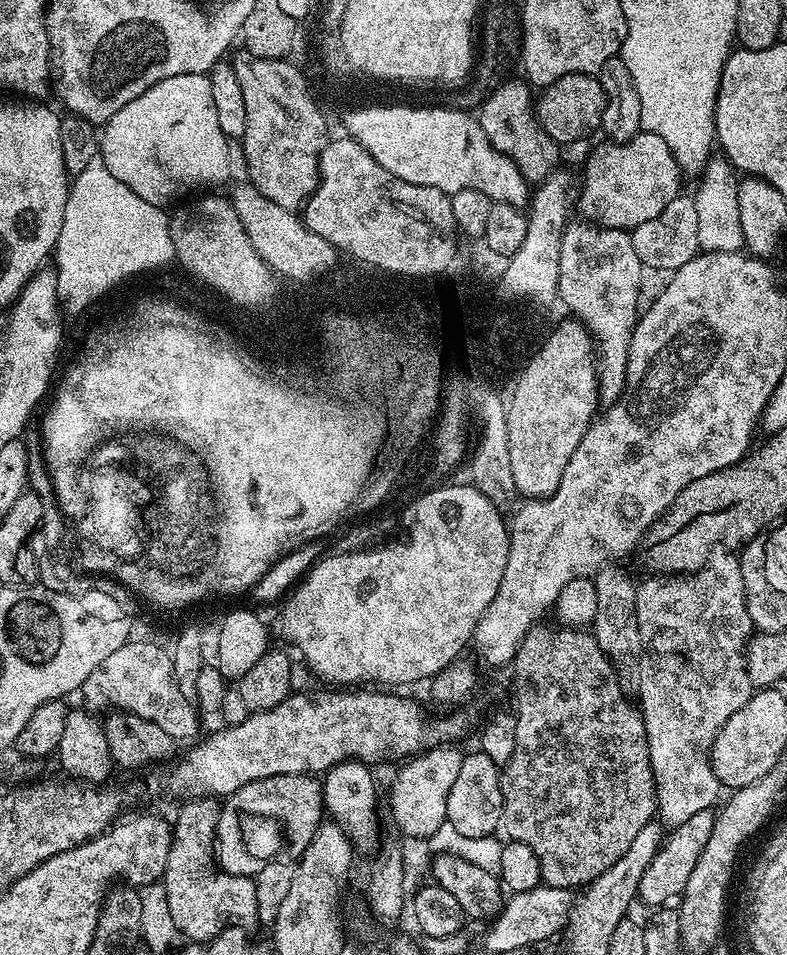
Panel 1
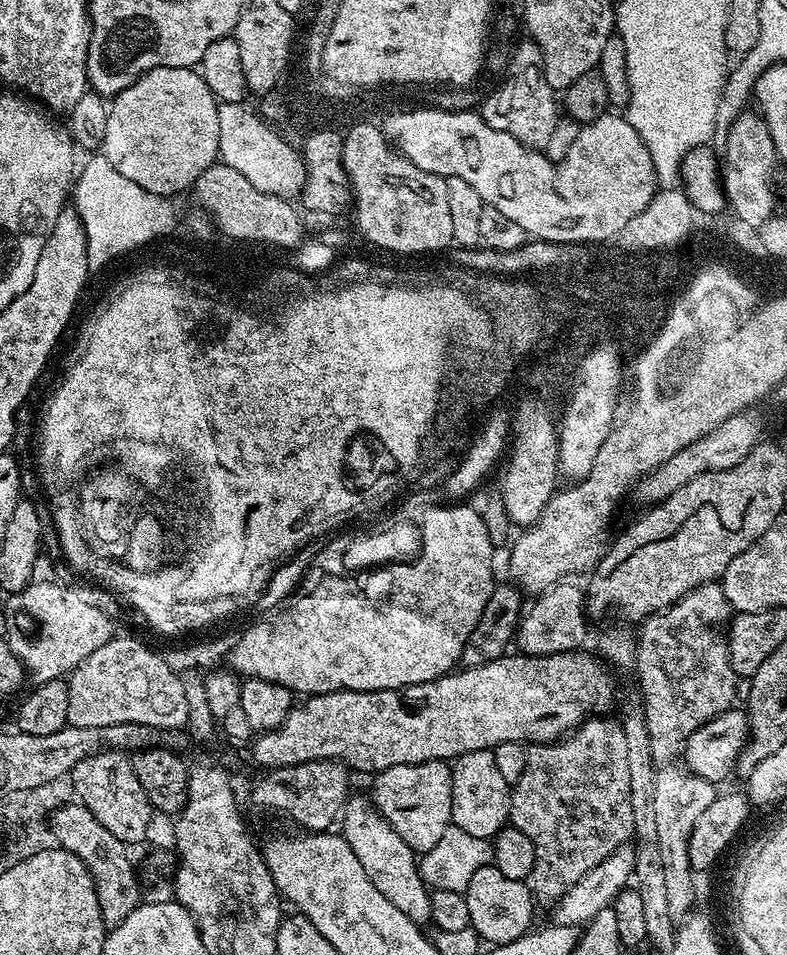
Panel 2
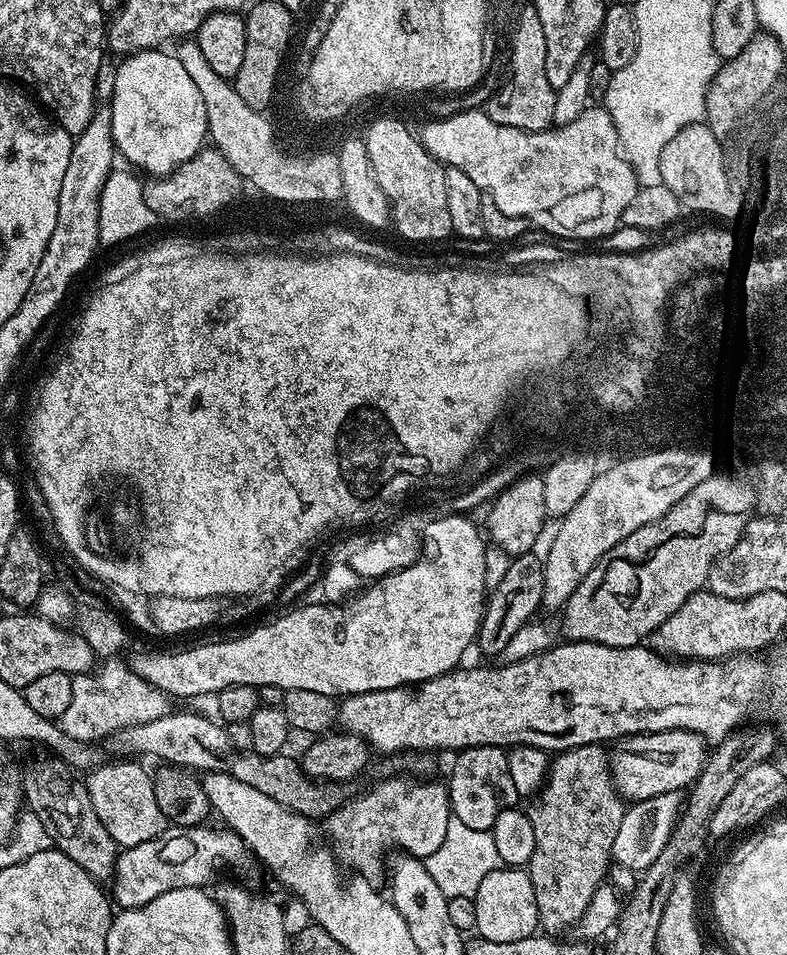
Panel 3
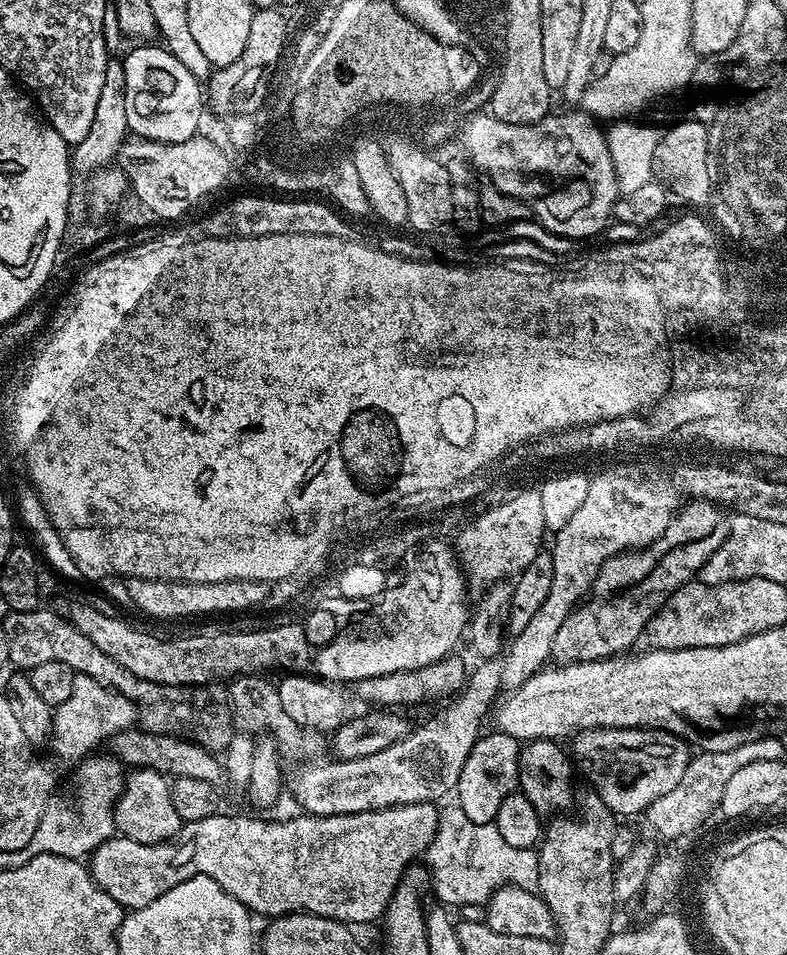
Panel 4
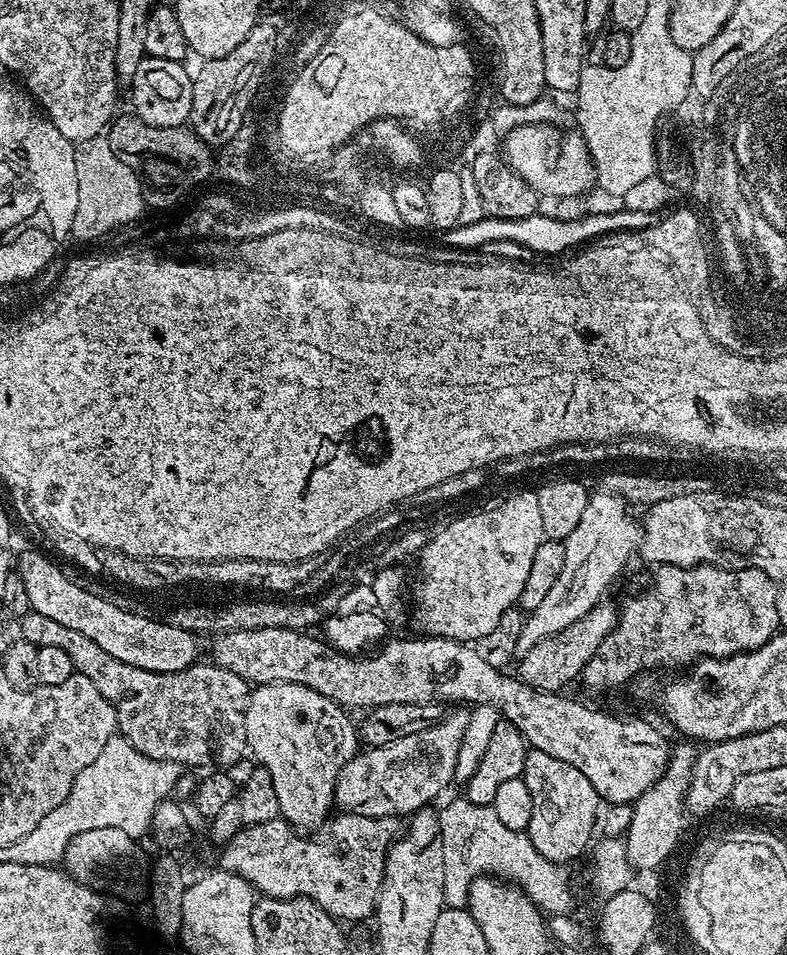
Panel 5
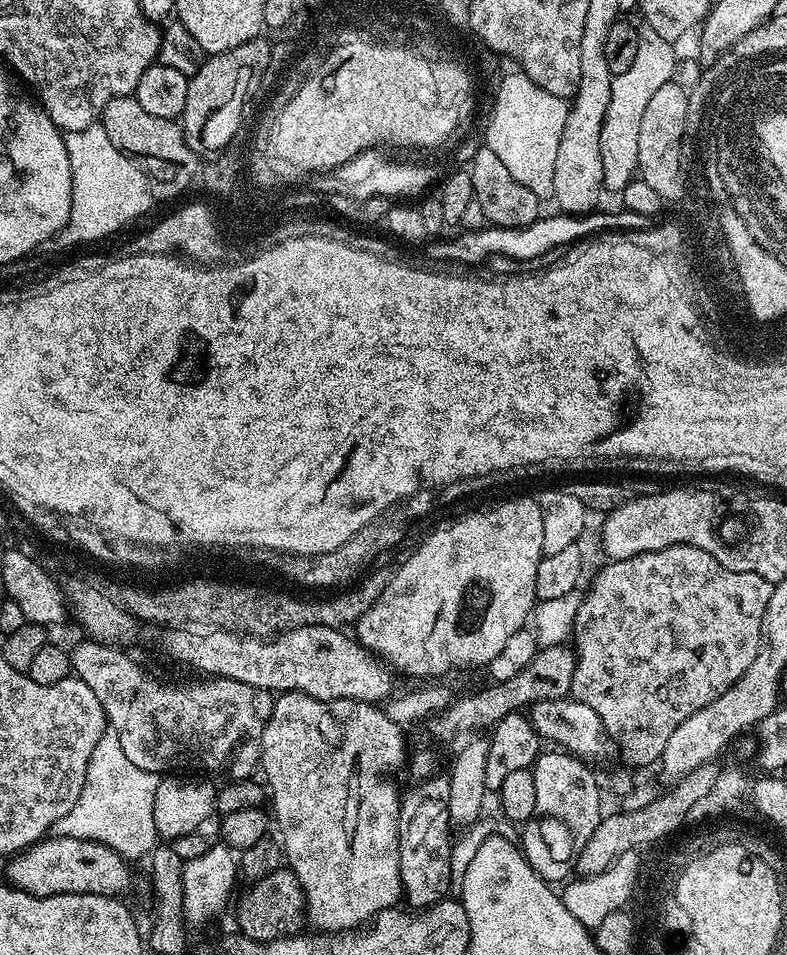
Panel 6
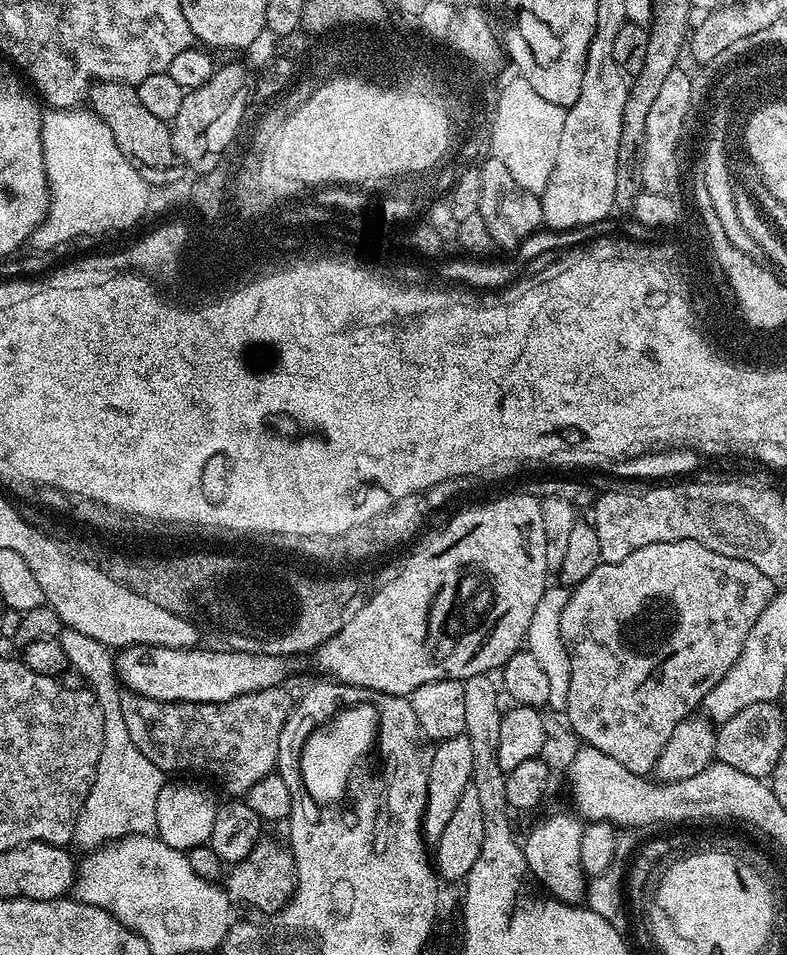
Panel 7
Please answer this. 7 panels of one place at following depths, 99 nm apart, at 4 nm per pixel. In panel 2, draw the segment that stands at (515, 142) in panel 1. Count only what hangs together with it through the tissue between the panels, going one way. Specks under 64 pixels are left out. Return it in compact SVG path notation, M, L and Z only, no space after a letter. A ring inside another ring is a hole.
M530 38L524 41L512 52L508 60L508 77L495 89L494 94L488 94L479 105L478 114L494 130L502 130L502 134L510 134L510 138L518 138L528 148L542 150L546 142L554 135L554 126L558 119L557 89L546 82L542 50Z

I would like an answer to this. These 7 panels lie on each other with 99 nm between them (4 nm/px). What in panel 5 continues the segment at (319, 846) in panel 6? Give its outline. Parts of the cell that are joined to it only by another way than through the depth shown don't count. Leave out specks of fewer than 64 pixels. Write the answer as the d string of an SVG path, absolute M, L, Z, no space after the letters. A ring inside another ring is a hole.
M258 684L251 689L248 698L248 709L246 714L246 738L248 739L248 752L250 756L256 759L255 763L264 768L270 774L270 779L274 784L274 791L278 794L278 806L280 807L280 816L287 820L293 828L297 830L308 830L304 828L316 828L328 816L328 811L334 808L336 799L336 782L340 778L340 773L349 767L357 759L358 753L362 748L362 740L358 735L357 725L352 725L352 720L347 711L341 708L339 704L334 703L330 698L318 694L301 684Z

